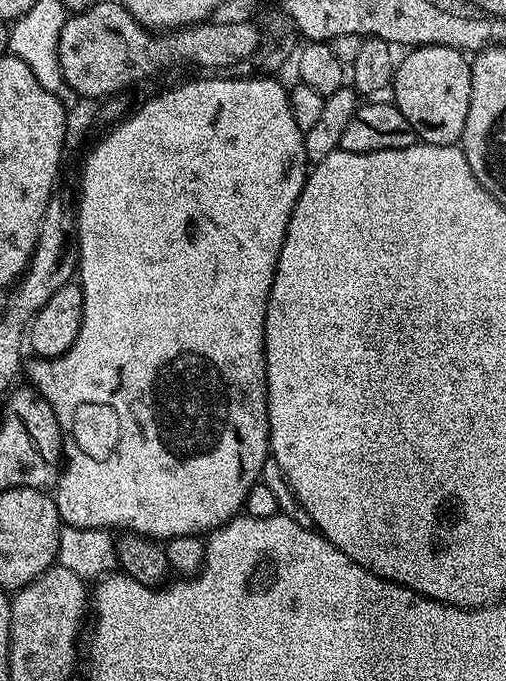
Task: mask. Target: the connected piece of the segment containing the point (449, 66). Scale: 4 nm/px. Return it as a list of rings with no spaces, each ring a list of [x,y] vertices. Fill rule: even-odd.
[[[425,44],[411,49],[404,61],[397,63],[390,85],[397,110],[414,126],[425,144],[455,145],[464,135],[466,114],[472,97],[472,66],[469,57],[456,48]]]

